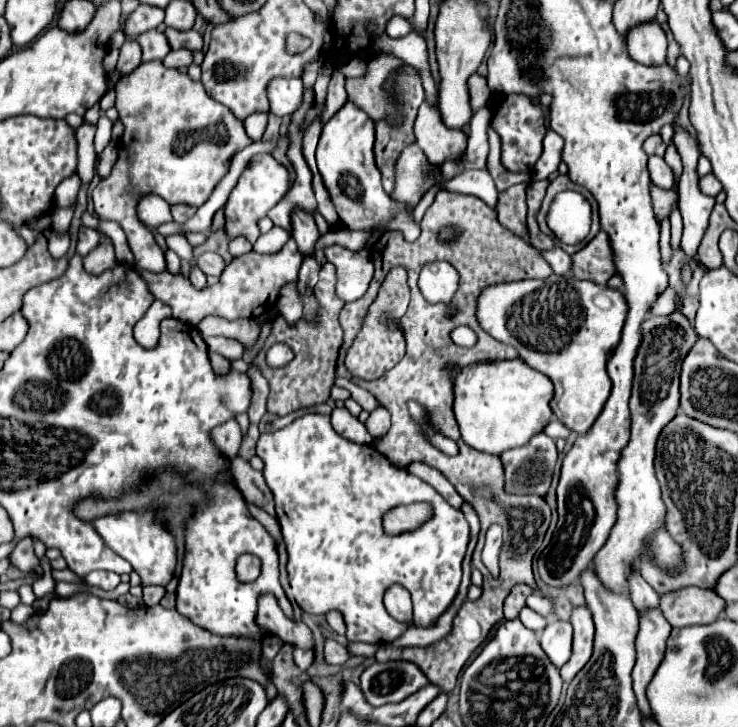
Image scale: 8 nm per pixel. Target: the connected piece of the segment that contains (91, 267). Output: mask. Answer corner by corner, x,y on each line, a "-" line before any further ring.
104,240
96,250
92,250
84,258
84,268
90,274
100,274
106,268
112,268
114,264
116,264
116,256
114,256
114,246
110,240

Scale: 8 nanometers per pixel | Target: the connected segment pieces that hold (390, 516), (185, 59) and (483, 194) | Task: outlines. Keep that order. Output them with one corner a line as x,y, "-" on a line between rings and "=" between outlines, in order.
416,502
416,504
392,508
384,516
384,530
388,534
402,534
414,528
420,528
426,520
430,520
430,514
432,514
432,508
428,506
428,502
=
174,50
174,52
168,52
168,56
162,60
166,64
166,68
188,68
192,64
192,54
190,50
=
464,170
462,174
448,180
444,184
444,188
450,192
478,196
490,208
496,208
496,204
498,204
498,190
494,186
492,176
486,170

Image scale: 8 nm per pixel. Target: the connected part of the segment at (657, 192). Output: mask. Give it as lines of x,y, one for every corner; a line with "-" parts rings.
650,186
650,194
652,194
652,202
654,202
654,214
656,214
656,220
662,222
664,218
670,218
670,212
672,212
672,206
678,204
678,190
664,190
664,188
658,188
658,186

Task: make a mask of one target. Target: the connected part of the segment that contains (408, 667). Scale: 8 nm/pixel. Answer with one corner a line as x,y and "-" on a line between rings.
390,660
390,662
374,662
362,672
362,692
370,706
384,706
402,702
406,696
418,692
430,684
426,674
406,660

